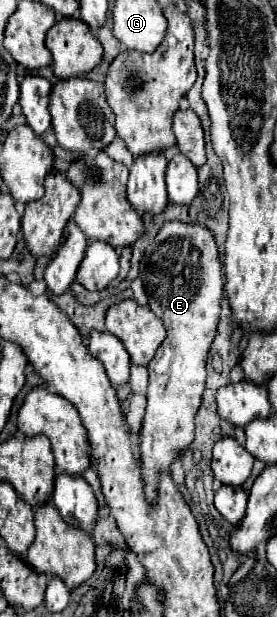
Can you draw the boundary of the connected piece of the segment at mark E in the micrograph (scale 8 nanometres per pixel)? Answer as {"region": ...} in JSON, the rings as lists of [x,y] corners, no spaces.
{"region":[[[167,222],[163,224],[163,228],[159,230],[159,234],[155,236],[155,240],[147,246],[145,250],[145,256],[141,260],[141,280],[145,284],[145,292],[149,296],[149,308],[155,312],[157,318],[163,320],[165,324],[165,330],[167,330],[167,338],[163,340],[163,344],[157,348],[157,354],[155,358],[151,360],[151,364],[147,366],[149,368],[149,390],[147,390],[147,410],[145,410],[145,418],[143,418],[143,426],[141,426],[141,464],[143,464],[143,482],[145,482],[145,494],[147,498],[155,498],[155,488],[157,488],[157,478],[155,474],[159,470],[169,470],[171,462],[173,462],[173,454],[175,452],[181,452],[185,448],[191,446],[193,442],[193,418],[199,410],[199,404],[201,404],[201,394],[205,390],[205,364],[207,364],[207,358],[209,358],[209,348],[213,344],[213,338],[217,334],[217,324],[219,324],[219,316],[221,316],[221,304],[223,304],[223,276],[221,276],[221,264],[219,264],[219,252],[217,252],[217,244],[215,244],[215,238],[211,234],[211,230],[207,226],[201,226],[201,224],[183,224],[183,222]]]}

